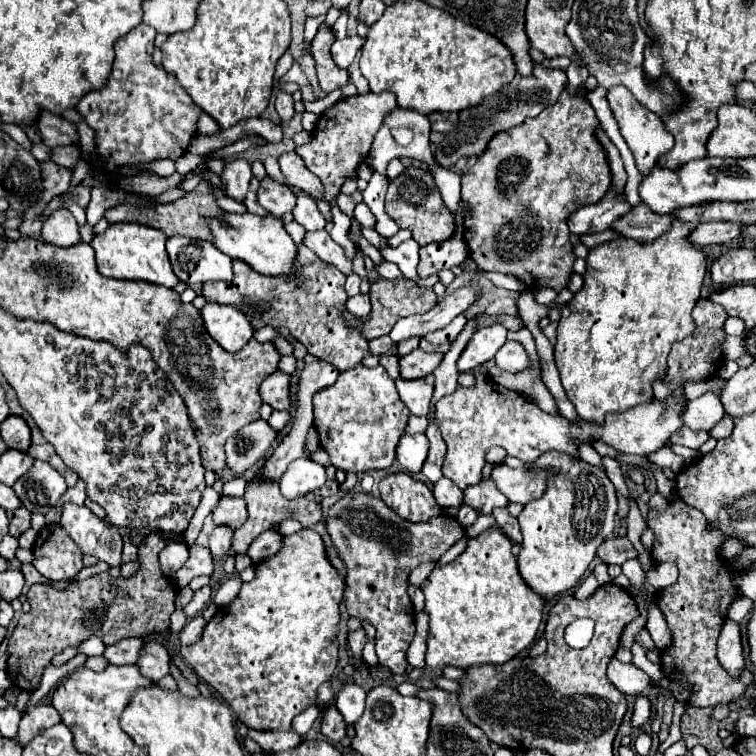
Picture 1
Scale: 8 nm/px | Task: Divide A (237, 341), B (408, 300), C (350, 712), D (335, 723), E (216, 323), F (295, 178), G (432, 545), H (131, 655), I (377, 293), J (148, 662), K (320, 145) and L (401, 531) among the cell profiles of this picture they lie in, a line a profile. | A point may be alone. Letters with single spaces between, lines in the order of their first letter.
A E
B I
C
D
F
G L
H
J
K

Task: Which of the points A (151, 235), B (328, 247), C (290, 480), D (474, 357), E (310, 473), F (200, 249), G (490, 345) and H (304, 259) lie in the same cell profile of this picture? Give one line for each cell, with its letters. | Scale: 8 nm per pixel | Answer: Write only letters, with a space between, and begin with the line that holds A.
A
B
C E
D G
F
H

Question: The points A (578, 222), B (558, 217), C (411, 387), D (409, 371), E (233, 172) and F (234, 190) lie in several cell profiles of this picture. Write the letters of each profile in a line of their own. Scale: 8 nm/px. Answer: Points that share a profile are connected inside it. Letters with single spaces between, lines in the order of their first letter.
A
B
C
D
E F

